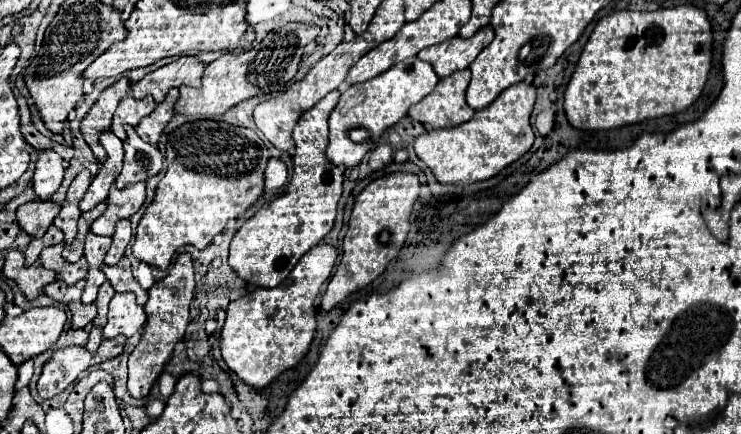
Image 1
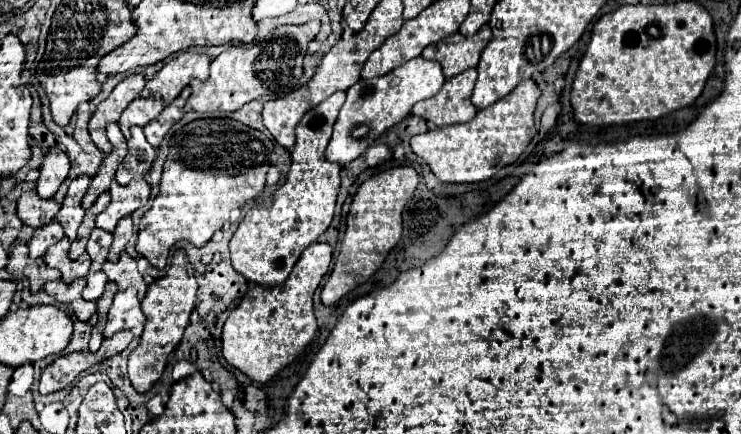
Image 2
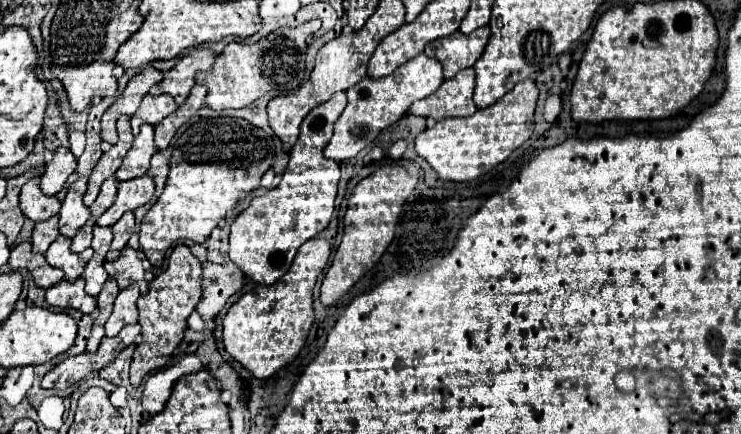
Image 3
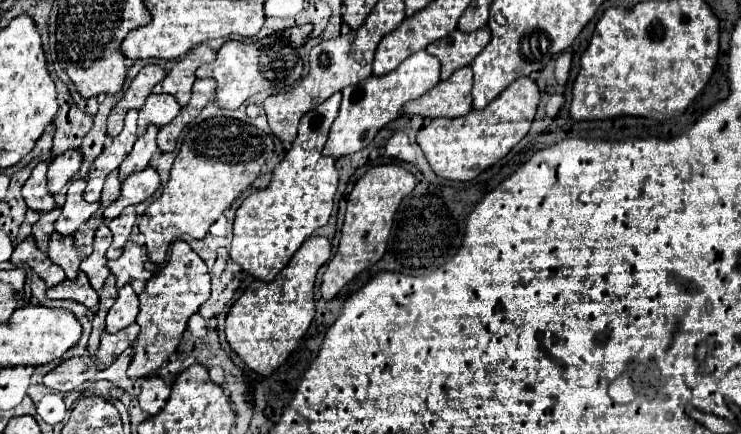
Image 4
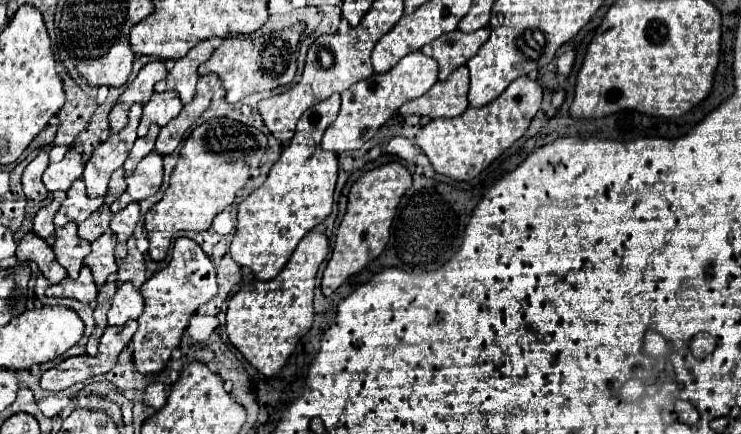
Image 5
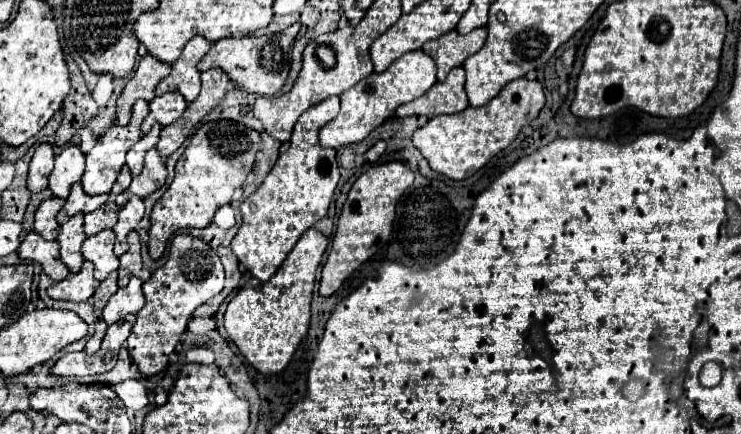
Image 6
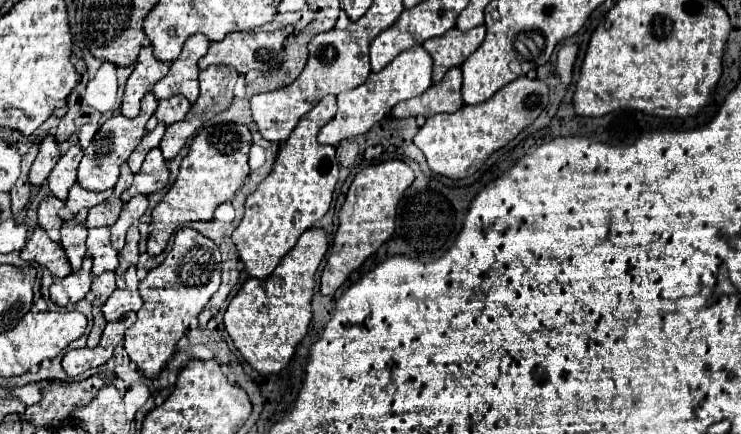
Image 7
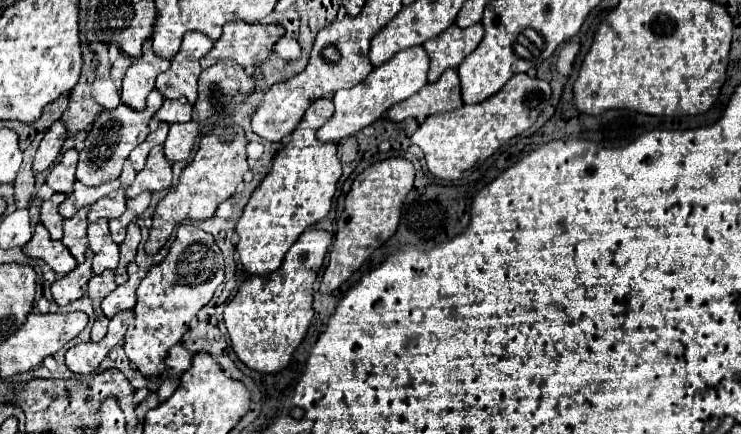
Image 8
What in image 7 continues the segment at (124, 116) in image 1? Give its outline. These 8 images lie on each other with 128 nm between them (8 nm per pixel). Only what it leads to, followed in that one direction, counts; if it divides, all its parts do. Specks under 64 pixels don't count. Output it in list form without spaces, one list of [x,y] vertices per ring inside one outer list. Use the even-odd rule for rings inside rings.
[[[170,96],[166,100],[158,100],[158,108],[154,112],[158,122],[164,122],[166,126],[184,120],[186,112],[190,110],[190,102],[184,96]]]

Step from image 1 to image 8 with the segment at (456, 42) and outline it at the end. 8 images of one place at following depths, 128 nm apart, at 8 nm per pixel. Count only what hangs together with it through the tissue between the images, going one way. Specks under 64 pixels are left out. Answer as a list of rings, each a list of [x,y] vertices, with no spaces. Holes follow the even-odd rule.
[[[452,24],[440,36],[426,40],[424,50],[430,56],[428,82],[436,82],[448,68],[458,68],[460,62],[476,50],[482,36],[484,36],[482,24],[474,24],[470,28],[458,28],[456,24]]]

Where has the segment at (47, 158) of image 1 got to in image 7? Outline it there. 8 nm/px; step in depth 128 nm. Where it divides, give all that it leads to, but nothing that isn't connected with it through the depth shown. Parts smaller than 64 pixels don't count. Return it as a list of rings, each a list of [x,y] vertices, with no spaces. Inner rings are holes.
[[[72,146],[66,154],[60,156],[58,164],[54,166],[54,170],[48,176],[48,186],[56,198],[60,198],[60,200],[68,198],[68,190],[76,182],[76,170],[78,170],[80,160],[82,160],[80,146]]]

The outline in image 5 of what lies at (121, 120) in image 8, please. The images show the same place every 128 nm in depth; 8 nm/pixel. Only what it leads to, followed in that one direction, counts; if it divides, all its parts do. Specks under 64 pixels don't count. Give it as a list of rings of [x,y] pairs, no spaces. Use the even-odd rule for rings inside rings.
[[[134,104],[130,108],[128,124],[124,126],[124,130],[116,132],[116,134],[110,134],[110,138],[106,142],[102,142],[94,150],[94,156],[88,160],[82,178],[84,178],[84,184],[86,184],[86,194],[90,198],[106,196],[108,180],[110,180],[112,172],[124,164],[132,144],[138,138],[136,128],[138,128],[138,122],[140,122],[140,114],[142,114],[142,106]]]

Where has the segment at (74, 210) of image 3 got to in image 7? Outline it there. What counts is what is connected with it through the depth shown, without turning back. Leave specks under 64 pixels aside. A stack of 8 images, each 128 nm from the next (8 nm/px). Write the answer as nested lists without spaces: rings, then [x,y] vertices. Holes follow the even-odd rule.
[[[74,184],[70,188],[70,196],[64,204],[64,208],[60,210],[60,218],[62,220],[72,220],[72,216],[76,216],[76,212],[80,208],[92,208],[96,204],[102,204],[110,198],[112,190],[106,190],[106,192],[88,192],[84,190],[80,184]]]

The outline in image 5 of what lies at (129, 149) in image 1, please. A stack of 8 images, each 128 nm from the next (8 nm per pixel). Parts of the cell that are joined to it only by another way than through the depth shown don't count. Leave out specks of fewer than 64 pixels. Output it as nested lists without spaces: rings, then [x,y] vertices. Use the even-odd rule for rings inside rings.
[[[152,124],[150,130],[148,130],[148,134],[146,134],[144,138],[138,138],[138,140],[134,142],[134,146],[132,146],[132,150],[130,150],[130,154],[128,154],[128,158],[126,158],[124,166],[122,166],[124,172],[126,172],[126,176],[130,176],[130,174],[134,172],[134,168],[138,166],[138,162],[154,150],[154,142],[156,142],[158,132],[160,132],[160,126]]]

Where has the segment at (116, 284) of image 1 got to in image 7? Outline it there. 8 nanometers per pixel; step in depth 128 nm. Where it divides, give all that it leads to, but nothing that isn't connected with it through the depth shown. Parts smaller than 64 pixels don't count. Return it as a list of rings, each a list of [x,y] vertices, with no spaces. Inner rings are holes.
[[[132,224],[128,228],[126,234],[126,248],[120,252],[120,266],[116,270],[116,280],[118,280],[118,288],[124,288],[124,274],[130,266],[136,266],[138,262],[138,240],[140,240],[140,232],[138,232],[138,224]]]

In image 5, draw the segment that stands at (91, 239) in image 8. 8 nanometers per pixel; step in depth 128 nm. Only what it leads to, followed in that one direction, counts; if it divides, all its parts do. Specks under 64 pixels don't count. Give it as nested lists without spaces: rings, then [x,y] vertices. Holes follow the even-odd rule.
[[[108,228],[98,240],[92,242],[92,252],[90,256],[84,258],[84,266],[92,270],[92,278],[96,286],[102,286],[110,274],[118,270],[116,260],[114,260],[114,246],[116,246],[116,236]]]

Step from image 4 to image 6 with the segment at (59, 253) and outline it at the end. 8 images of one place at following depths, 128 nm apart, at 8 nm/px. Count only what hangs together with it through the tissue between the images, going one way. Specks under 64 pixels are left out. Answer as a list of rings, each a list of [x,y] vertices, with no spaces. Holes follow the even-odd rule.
[[[76,214],[72,216],[66,224],[60,226],[60,234],[58,234],[58,244],[60,244],[60,260],[66,264],[66,268],[70,272],[78,272],[82,268],[82,242],[86,240],[86,234],[84,234],[84,228],[82,228],[82,222],[84,222],[84,214]]]

